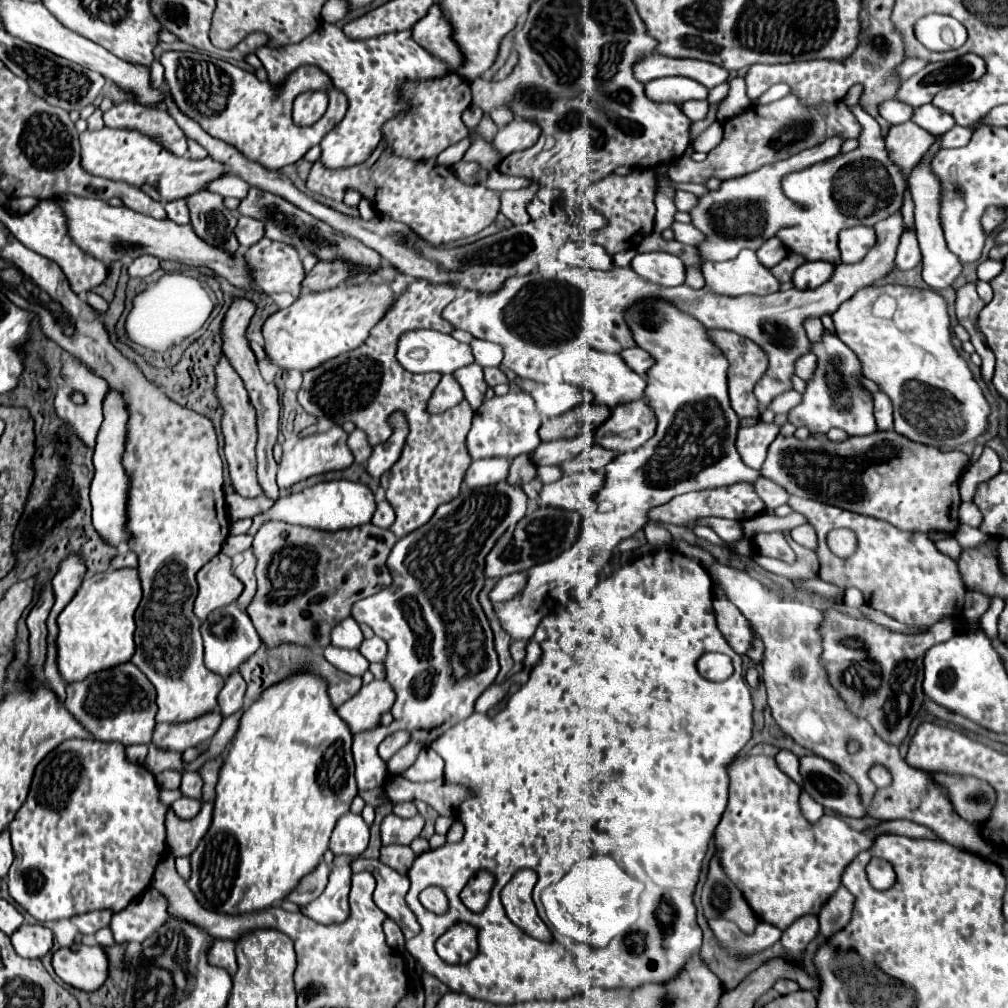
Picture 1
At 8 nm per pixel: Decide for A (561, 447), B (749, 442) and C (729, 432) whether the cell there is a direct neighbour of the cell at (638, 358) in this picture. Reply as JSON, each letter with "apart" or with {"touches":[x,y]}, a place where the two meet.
{"A":"apart","B":"apart","C":{"touches":[648,353]}}

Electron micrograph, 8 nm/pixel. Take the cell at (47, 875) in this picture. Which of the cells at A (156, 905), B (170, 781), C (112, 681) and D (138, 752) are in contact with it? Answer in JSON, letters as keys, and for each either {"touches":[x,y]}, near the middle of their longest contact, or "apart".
{"A":{"touches":[132,901]},"B":{"touches":[157,782]},"C":{"touches":[110,741]},"D":{"touches":[130,760]}}

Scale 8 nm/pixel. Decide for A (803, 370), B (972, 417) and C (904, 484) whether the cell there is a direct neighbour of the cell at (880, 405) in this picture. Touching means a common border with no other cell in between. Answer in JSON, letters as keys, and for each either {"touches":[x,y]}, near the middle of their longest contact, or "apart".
{"A":"apart","B":{"touches":[892,407]},"C":{"touches":[885,430]}}

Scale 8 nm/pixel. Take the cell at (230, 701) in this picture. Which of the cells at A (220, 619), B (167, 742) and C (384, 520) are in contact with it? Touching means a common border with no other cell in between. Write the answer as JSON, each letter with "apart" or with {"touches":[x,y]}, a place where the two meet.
{"A":{"touches":[232,674]},"B":{"touches":[220,713]},"C":"apart"}

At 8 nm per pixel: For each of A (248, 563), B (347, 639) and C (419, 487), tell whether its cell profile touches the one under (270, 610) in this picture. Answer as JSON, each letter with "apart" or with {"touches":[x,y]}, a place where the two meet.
{"A":{"touches":[255,576]},"B":{"touches":[334,627]},"C":{"touches":[393,533]}}

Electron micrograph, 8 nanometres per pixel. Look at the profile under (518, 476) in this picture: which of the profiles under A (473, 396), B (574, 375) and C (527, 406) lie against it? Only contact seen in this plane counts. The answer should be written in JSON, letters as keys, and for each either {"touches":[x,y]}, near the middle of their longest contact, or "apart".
{"A":"apart","B":"apart","C":{"touches":[521,454]}}

